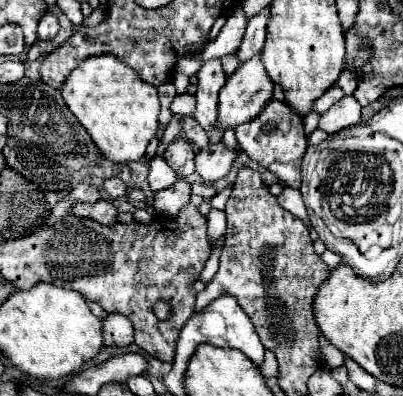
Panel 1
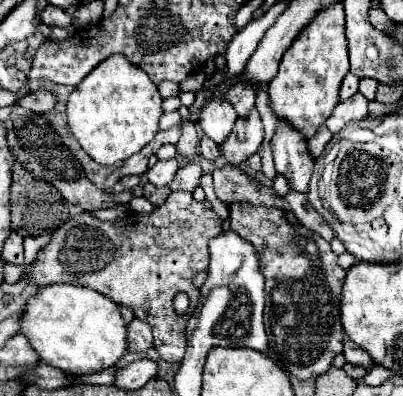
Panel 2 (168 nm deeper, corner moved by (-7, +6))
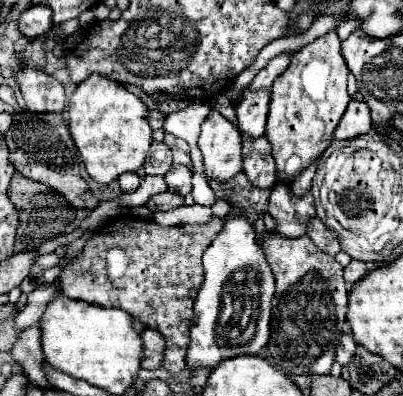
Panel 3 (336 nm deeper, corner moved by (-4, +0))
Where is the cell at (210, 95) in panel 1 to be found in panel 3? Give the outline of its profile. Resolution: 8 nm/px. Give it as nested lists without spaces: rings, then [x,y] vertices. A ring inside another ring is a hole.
[[[219,112],[211,114],[201,124],[199,150],[203,156],[203,172],[209,182],[227,182],[243,170],[241,134]]]

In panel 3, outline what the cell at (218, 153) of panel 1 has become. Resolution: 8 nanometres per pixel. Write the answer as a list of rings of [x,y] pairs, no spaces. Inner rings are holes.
[[[255,90],[255,92],[243,94],[243,98],[235,110],[237,110],[237,118],[239,118],[239,128],[245,134],[249,134],[253,138],[263,136],[267,112],[269,112],[269,100],[271,100],[269,90]]]

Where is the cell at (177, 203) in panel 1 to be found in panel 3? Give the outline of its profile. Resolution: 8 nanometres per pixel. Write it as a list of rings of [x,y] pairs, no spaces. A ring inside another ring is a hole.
[[[171,166],[165,174],[165,180],[171,192],[177,192],[181,196],[191,192],[191,170],[187,166]]]

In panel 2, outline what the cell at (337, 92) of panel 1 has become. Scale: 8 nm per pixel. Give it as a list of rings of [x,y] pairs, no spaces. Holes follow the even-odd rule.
[[[348,74],[340,88],[340,100],[346,100],[358,92],[358,78],[354,74]]]

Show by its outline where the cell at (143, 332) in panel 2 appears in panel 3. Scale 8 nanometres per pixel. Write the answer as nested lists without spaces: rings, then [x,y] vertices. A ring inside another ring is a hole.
[[[145,330],[143,332],[143,342],[145,342],[145,358],[143,358],[143,368],[147,370],[157,370],[163,364],[165,356],[165,338],[159,334],[159,330]]]

